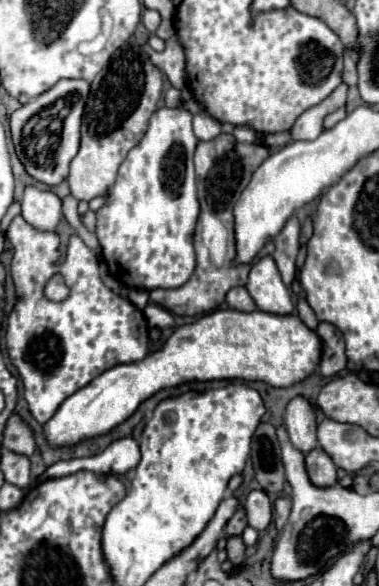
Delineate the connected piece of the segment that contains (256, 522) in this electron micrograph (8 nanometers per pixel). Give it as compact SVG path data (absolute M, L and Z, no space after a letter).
M253 490L245 500L245 512L249 518L249 526L255 530L265 530L273 518L273 504L263 490Z

